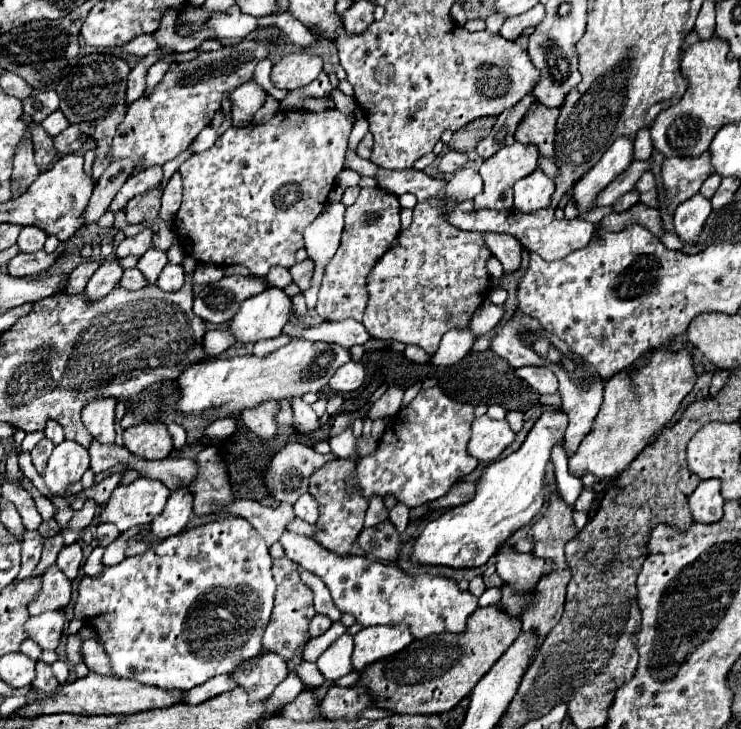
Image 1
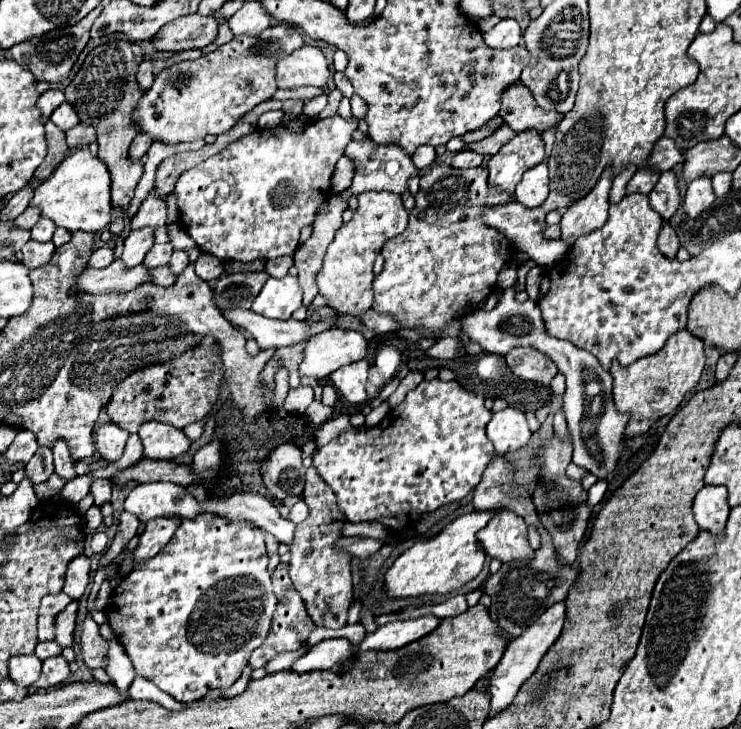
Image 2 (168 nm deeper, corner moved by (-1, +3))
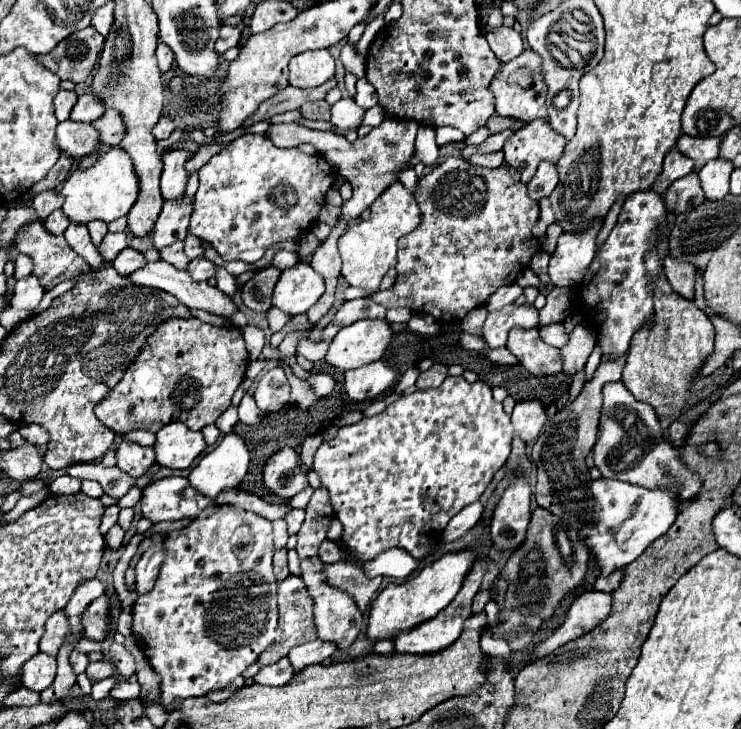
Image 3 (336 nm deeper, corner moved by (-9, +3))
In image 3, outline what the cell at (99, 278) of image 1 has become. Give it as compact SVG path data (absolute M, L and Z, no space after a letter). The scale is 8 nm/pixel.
M179 199L179 201L165 201L163 211L153 229L153 245L157 249L171 245L175 241L183 241L187 237L189 219L193 213L193 199Z

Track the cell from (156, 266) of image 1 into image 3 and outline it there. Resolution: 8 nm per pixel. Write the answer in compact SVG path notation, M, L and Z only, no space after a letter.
M175 241L175 243L167 245L167 247L163 247L163 249L161 249L161 259L167 261L167 263L171 263L175 269L187 269L187 265L189 265L189 261L191 261L191 259L183 253L183 241Z

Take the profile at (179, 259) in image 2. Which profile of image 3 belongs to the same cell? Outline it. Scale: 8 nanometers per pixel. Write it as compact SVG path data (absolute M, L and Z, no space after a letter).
M187 235L187 239L185 239L185 255L189 259L195 259L195 257L201 257L203 253L205 253L205 249L201 245L201 239L195 237L195 235Z

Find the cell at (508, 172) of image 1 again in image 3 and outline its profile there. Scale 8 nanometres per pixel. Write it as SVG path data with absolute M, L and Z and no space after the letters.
M535 119L507 139L503 147L505 163L519 171L523 183L529 183L541 161L557 163L561 159L565 145L565 137L553 131L547 121Z

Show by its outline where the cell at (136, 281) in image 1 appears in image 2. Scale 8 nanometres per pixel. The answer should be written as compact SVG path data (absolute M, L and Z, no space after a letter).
M155 267L155 269L149 269L149 275L151 275L151 283L159 285L159 287L167 287L171 285L177 277L173 277L173 273L169 271L169 267Z

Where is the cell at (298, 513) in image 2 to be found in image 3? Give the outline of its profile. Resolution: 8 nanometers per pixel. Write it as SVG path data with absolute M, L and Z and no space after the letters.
M291 509L287 515L285 515L285 523L287 523L287 531L289 535L295 535L303 523L303 509Z

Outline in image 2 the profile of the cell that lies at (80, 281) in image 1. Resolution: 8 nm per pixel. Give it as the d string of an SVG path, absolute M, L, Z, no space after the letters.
M103 247L103 249L97 249L91 253L89 261L87 261L87 267L107 267L111 261L113 261L113 251Z

